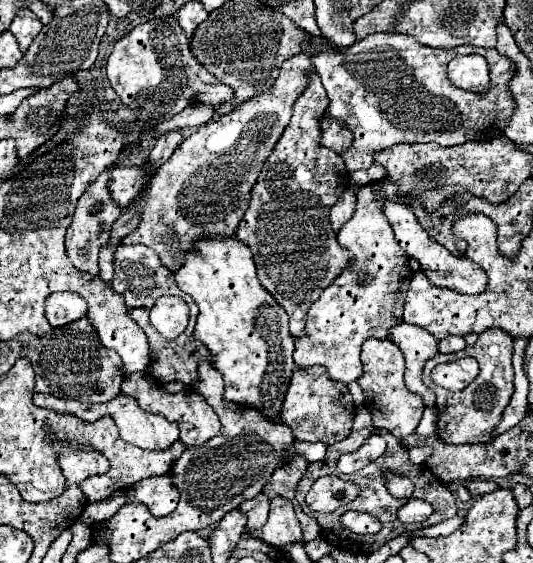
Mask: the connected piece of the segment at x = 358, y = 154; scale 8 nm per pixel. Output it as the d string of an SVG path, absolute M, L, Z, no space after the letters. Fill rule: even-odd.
M370 34L362 42L350 46L346 52L340 52L332 48L328 42L320 42L318 38L310 38L310 42L304 44L302 52L314 54L312 62L322 78L322 84L330 100L328 112L354 134L354 144L340 154L348 172L370 168L374 162L374 152L380 152L394 144L436 142L440 146L458 146L464 144L466 140L486 140L492 136L500 136L516 108L516 102L508 92L508 80L512 80L512 76L516 74L516 66L512 64L512 60L498 54L496 48L488 50L476 46L458 46L454 50L436 50L420 46L412 36L406 34ZM460 54L480 54L488 60L492 86L486 96L464 92L448 80L446 66L454 56Z

